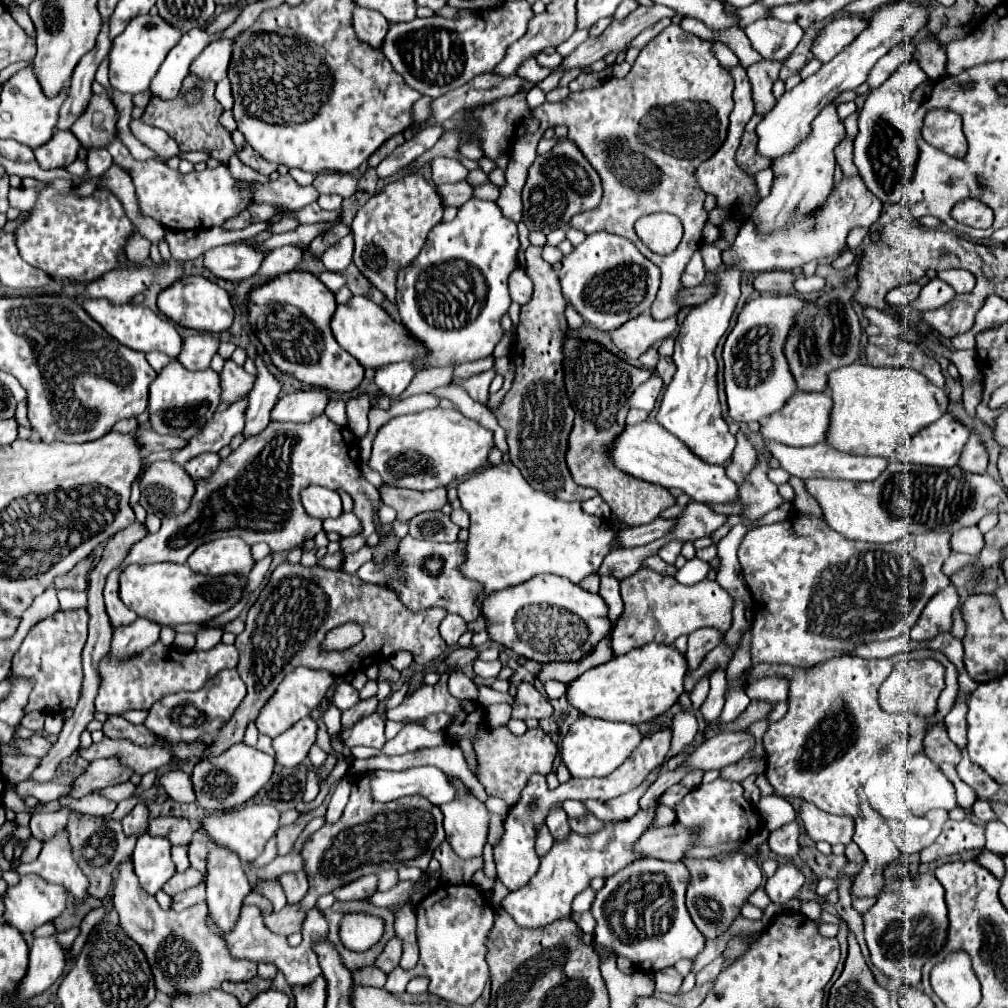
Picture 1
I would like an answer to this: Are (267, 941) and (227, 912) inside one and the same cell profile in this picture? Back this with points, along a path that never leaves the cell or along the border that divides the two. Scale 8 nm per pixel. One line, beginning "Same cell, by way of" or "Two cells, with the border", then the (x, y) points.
Two cells, with the border (220, 932), (229, 933), (230, 929), (233, 929), (234, 925), (237, 925), (238, 917), (240, 917), (241, 915), (241, 908), (244, 905)

